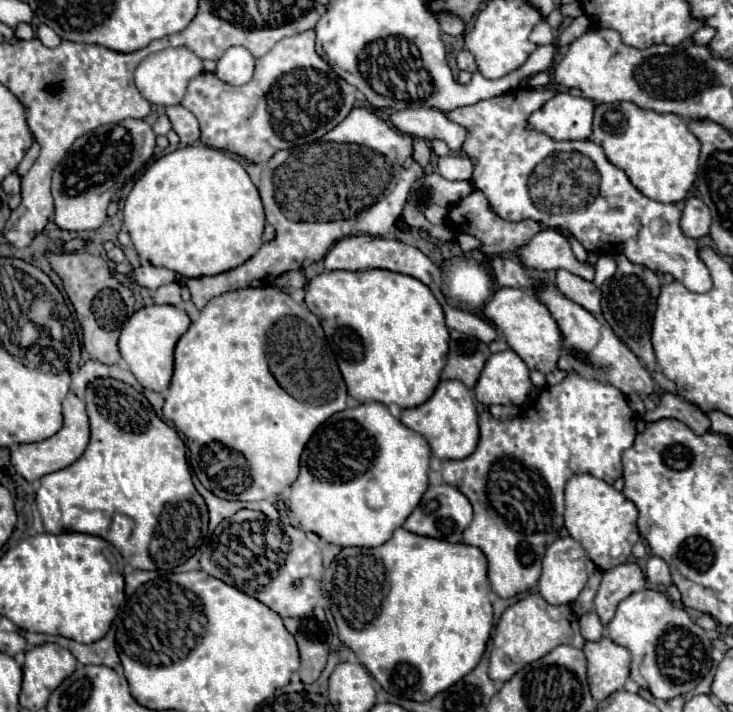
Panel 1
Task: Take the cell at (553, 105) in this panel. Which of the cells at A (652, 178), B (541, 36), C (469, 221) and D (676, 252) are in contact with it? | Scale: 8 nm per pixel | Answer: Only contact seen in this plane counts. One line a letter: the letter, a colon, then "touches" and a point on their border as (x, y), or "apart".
A: touches (592, 120)
B: apart
C: apart
D: touches (544, 133)

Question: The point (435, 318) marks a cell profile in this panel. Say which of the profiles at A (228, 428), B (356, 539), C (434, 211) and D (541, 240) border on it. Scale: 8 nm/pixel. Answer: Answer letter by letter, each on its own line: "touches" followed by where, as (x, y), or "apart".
A: touches (336, 360)
B: touches (370, 401)
C: apart
D: apart

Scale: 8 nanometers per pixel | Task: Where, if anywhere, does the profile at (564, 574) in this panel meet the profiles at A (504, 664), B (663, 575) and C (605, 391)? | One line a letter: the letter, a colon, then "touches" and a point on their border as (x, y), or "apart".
A: touches (548, 601)
B: apart
C: touches (542, 560)

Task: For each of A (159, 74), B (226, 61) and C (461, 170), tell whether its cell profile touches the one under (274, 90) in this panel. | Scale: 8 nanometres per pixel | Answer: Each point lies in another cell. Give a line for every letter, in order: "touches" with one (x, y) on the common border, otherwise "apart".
A: touches (188, 85)
B: touches (236, 85)
C: apart

